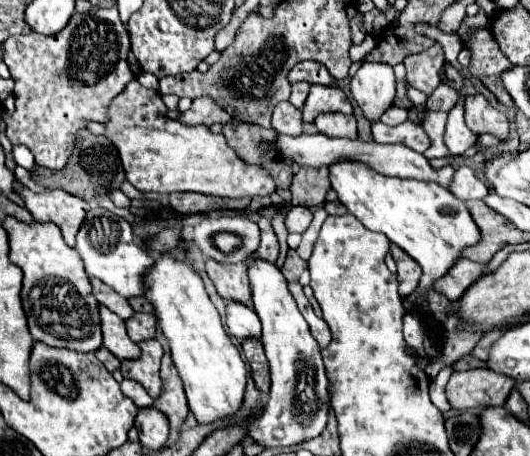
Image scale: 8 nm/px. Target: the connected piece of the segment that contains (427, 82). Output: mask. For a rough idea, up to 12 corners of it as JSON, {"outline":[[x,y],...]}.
{"outline":[[443,48],[403,60],[409,86],[431,94],[441,84]]}

